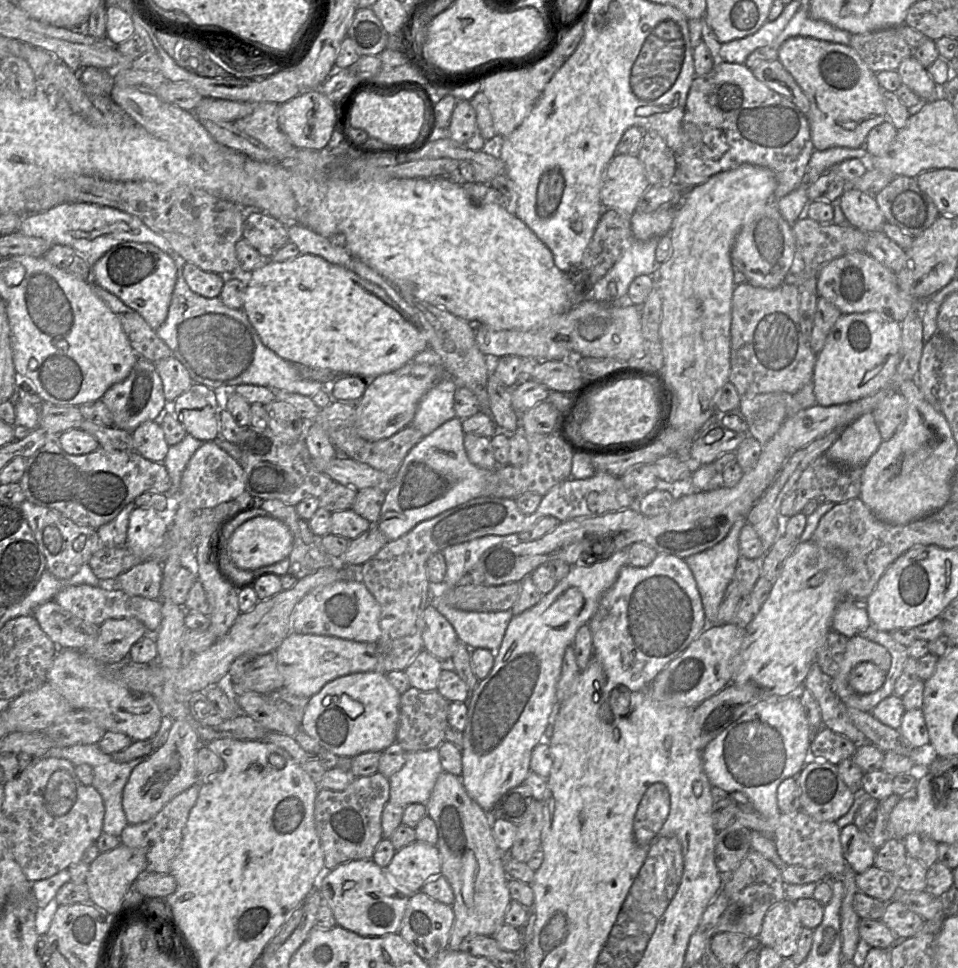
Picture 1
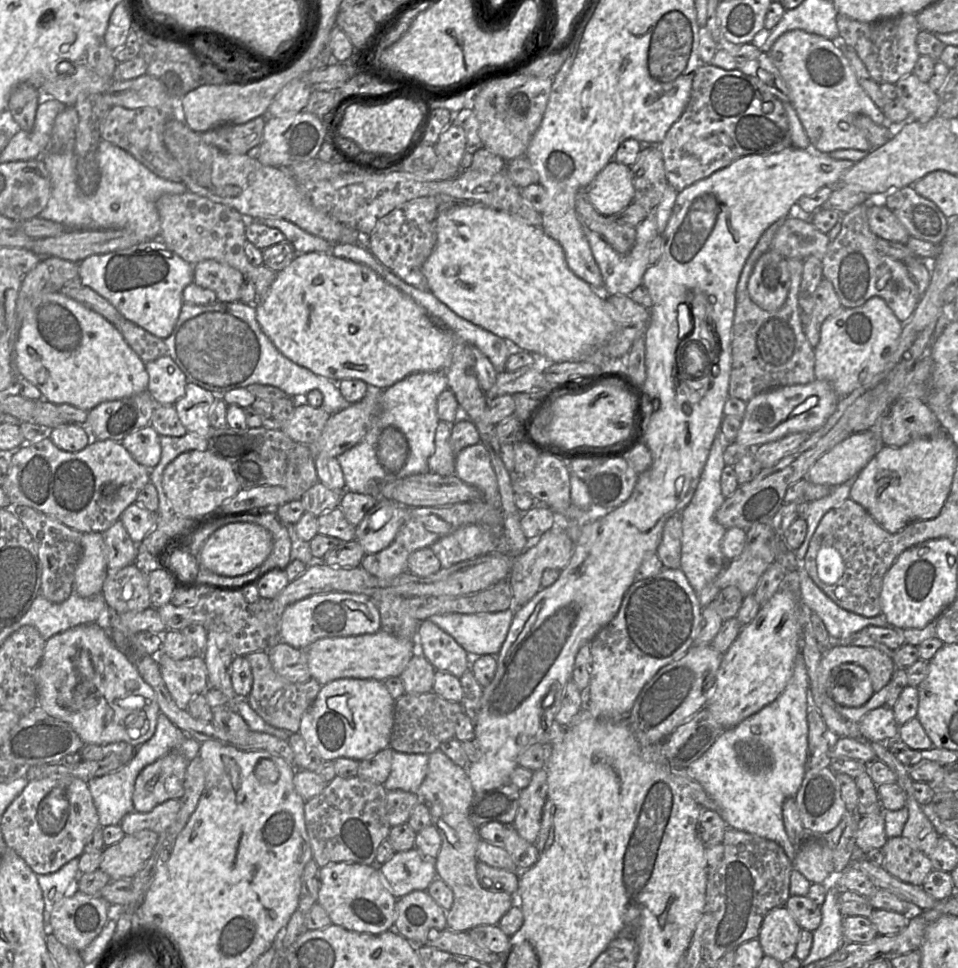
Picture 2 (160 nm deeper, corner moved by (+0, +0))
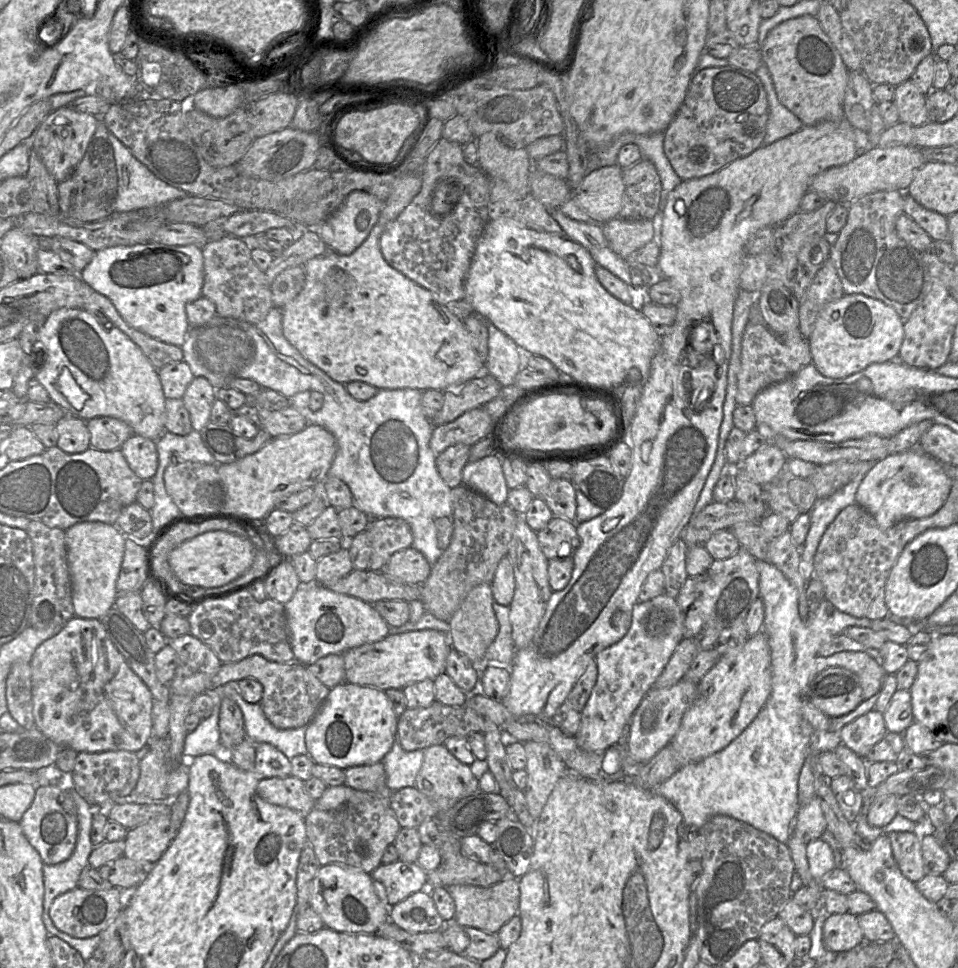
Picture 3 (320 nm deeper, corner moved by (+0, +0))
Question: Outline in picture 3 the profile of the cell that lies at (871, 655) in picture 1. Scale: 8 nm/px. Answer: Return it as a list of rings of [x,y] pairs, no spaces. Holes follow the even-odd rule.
[[[843,651],[827,657],[816,656],[808,680],[813,680],[819,672],[831,667],[845,668],[858,677],[863,700],[879,693],[886,675],[881,663],[867,653]]]

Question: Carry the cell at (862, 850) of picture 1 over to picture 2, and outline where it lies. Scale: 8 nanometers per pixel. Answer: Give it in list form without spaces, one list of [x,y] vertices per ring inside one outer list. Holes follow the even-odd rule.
[[[883,811],[861,816],[856,830],[856,845],[864,853],[882,848],[887,841]]]

